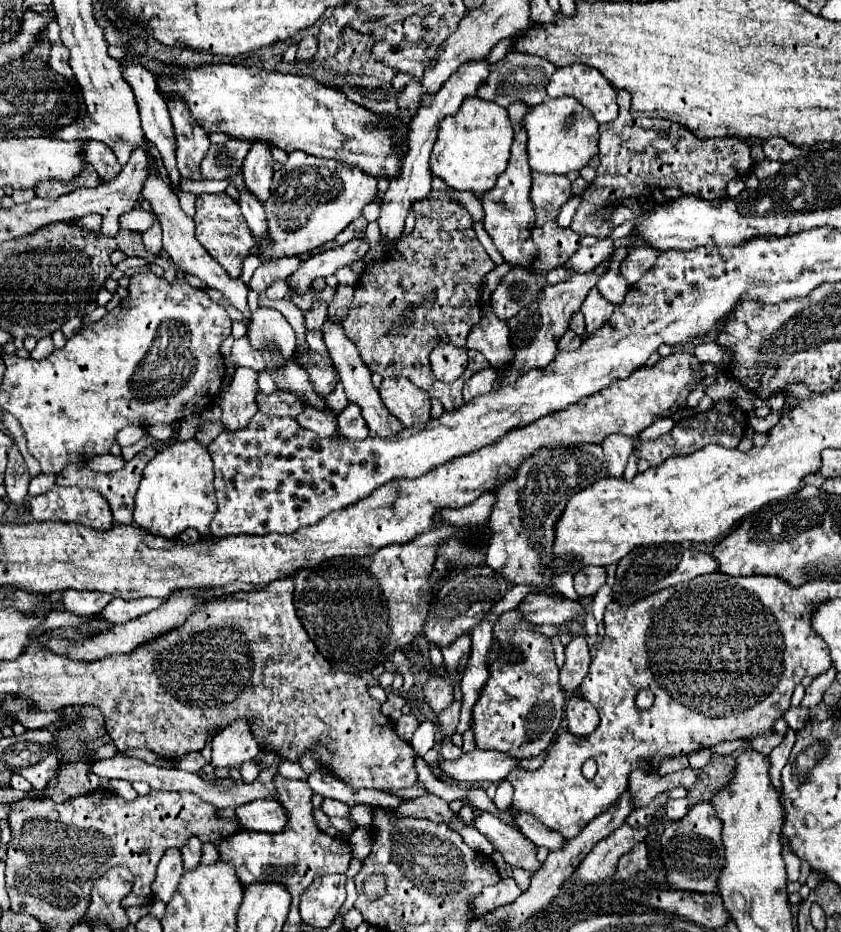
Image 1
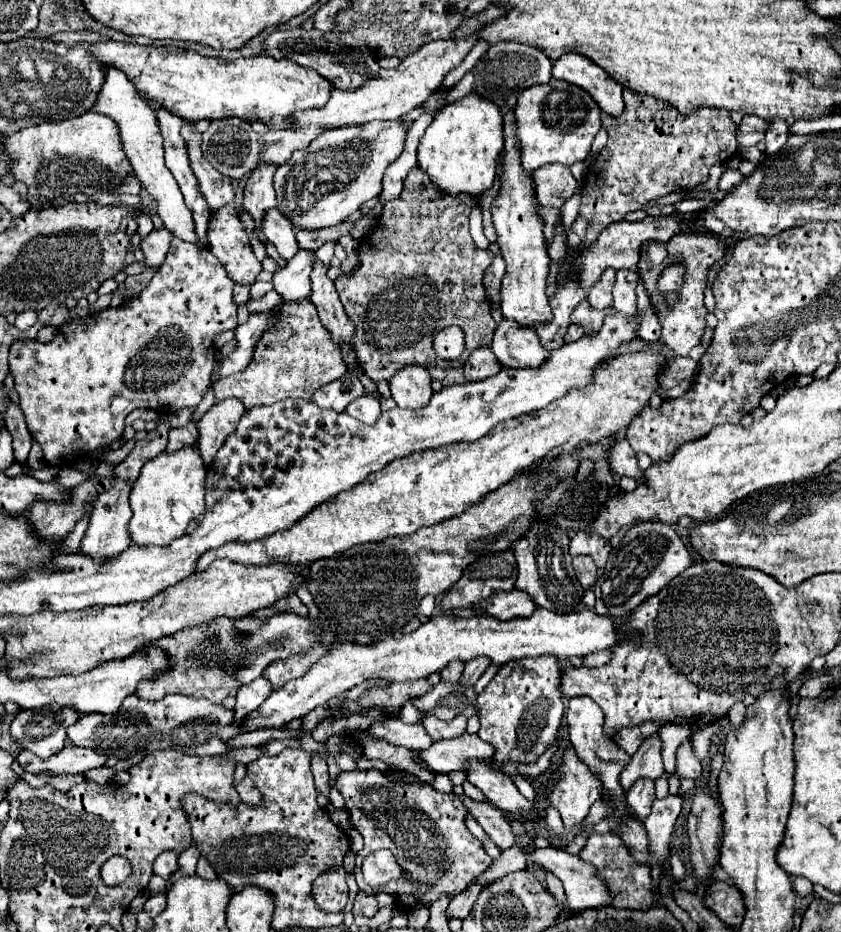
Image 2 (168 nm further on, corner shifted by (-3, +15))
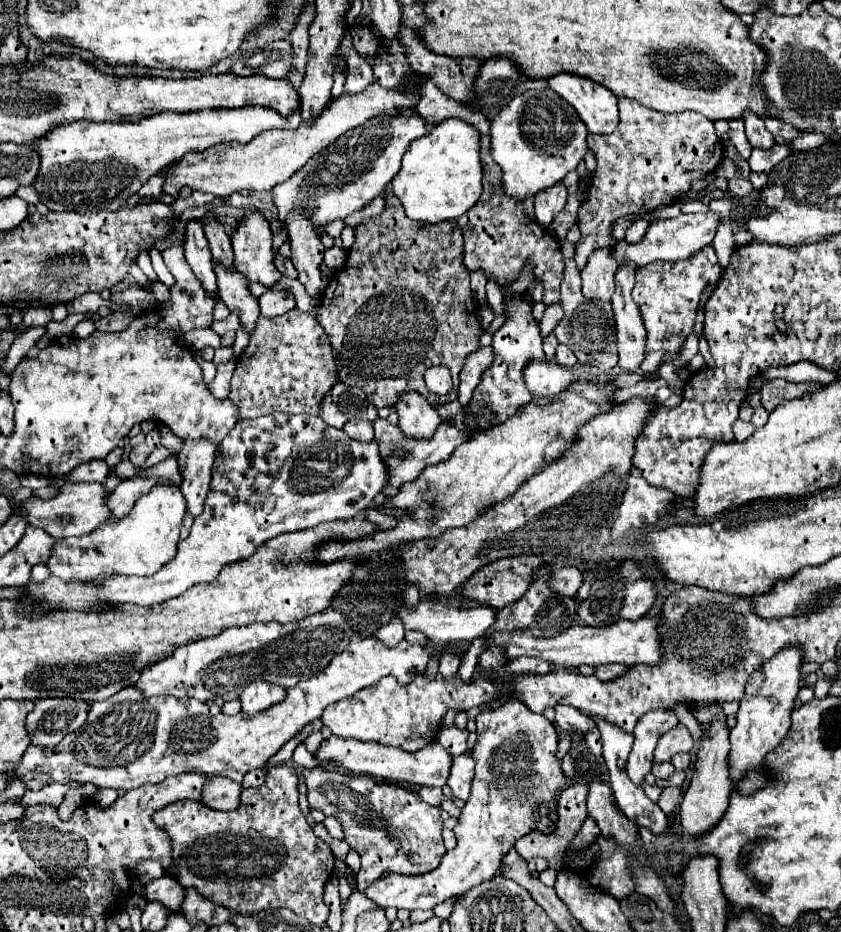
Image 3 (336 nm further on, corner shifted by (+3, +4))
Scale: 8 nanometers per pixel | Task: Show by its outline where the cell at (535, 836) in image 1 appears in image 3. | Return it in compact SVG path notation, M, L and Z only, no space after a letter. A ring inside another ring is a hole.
M469 753L451 757L451 771L449 771L447 785L451 787L453 795L461 801L469 799L474 768L475 762Z

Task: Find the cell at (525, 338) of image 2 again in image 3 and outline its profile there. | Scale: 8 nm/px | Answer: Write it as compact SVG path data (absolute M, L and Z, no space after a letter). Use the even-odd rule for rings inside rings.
M535 361L527 365L525 383L535 397L555 397L567 391L573 385L571 369L559 367L557 363L549 361Z

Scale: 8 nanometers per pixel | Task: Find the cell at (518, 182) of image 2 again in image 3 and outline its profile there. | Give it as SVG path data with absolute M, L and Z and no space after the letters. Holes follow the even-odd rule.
M511 297L505 299L505 317L507 321L503 323L503 327L493 335L493 363L487 367L487 371L481 377L481 383L475 387L471 403L469 403L469 411L479 419L483 417L483 411L489 409L495 417L485 425L485 427L493 427L495 423L503 423L503 419L515 415L515 411L527 403L531 403L535 397L533 393L527 389L525 381L523 381L523 369L531 363L531 361L545 361L545 353L543 353L543 341L539 335L539 323L533 319L531 315L531 303L523 297Z

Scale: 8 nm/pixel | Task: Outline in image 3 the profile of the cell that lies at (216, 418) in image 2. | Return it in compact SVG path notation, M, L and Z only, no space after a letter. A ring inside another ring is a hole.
M205 439L185 441L183 451L179 453L179 463L183 463L183 487L181 493L187 501L187 513L197 517L203 511L205 497L211 483L215 447Z

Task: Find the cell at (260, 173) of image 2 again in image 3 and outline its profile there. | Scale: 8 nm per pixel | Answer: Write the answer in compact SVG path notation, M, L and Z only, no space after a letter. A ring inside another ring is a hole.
M251 213L239 225L231 241L235 249L235 267L247 277L247 281L273 287L281 279L281 273L273 265L271 229L259 213Z

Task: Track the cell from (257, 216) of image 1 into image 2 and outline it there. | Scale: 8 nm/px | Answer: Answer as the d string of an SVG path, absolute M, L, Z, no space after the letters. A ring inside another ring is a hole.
M275 208L267 210L261 220L261 232L265 234L265 238L269 242L275 244L281 258L289 260L291 256L295 256L299 244L295 240L293 224L289 224L289 220L285 220L285 216L281 216L281 212L277 212Z

